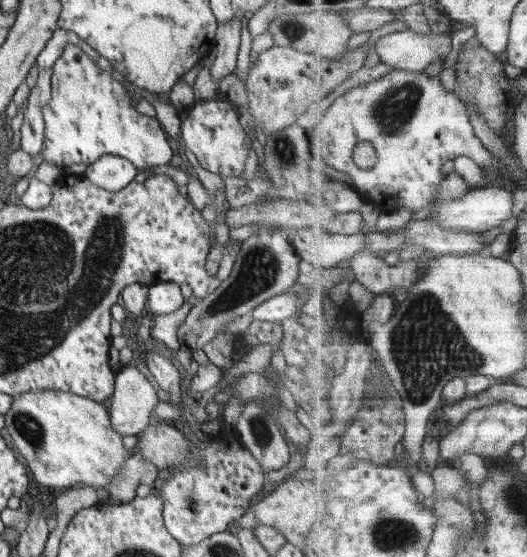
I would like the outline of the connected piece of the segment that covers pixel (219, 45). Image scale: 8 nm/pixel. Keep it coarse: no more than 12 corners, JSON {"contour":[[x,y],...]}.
{"contour":[[234,16],[218,23],[218,55],[210,66],[220,81],[236,68],[241,22]]}

